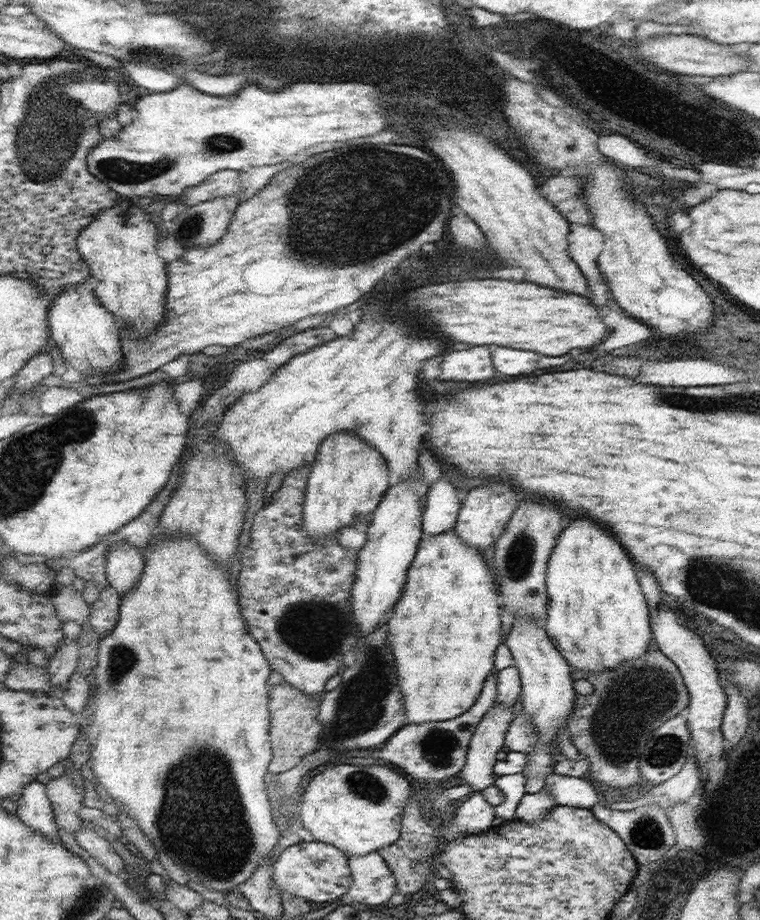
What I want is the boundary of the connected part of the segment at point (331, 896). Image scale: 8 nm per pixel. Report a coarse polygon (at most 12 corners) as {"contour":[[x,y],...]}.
{"contour":[[328,842],[287,847],[275,886],[308,902],[340,899],[347,855]]}

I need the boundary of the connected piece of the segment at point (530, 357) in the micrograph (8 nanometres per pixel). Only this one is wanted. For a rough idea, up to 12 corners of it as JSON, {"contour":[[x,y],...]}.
{"contour":[[498,346],[494,368],[506,376],[530,374],[540,354]]}

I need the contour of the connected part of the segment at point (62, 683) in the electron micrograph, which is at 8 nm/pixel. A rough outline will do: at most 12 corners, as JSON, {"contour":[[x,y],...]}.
{"contour":[[65,637],[49,658],[47,674],[54,689],[65,688],[77,670],[78,640]]}

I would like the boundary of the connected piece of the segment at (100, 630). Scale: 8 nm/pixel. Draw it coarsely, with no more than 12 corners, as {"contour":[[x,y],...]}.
{"contour":[[108,584],[90,605],[89,622],[101,639],[118,623],[120,599]]}

